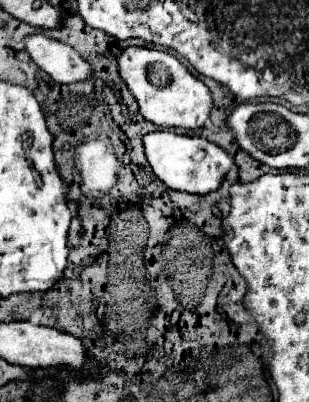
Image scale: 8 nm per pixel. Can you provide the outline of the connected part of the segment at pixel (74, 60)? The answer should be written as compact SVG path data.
M34 33L24 37L24 47L30 59L56 83L84 81L90 75L90 65L66 43Z

